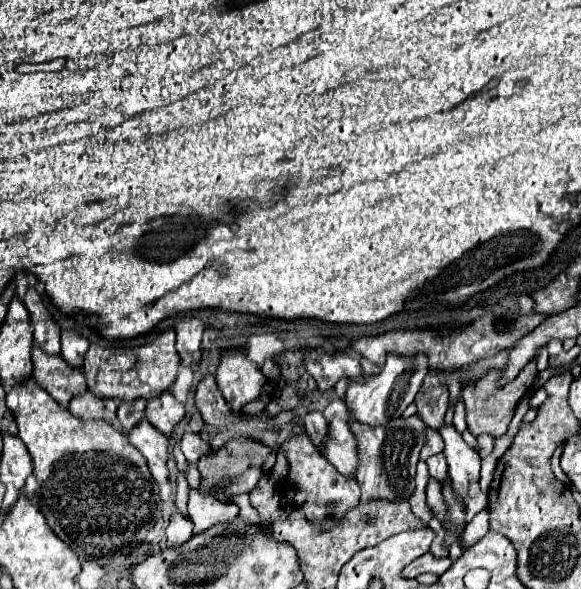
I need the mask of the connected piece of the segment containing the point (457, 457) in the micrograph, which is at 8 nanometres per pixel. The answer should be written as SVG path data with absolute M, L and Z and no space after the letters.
M444 424L440 430L444 440L444 456L448 462L448 476L454 484L458 496L466 502L468 520L480 510L488 508L488 494L478 486L478 472L481 468L481 457L462 440L454 424Z

